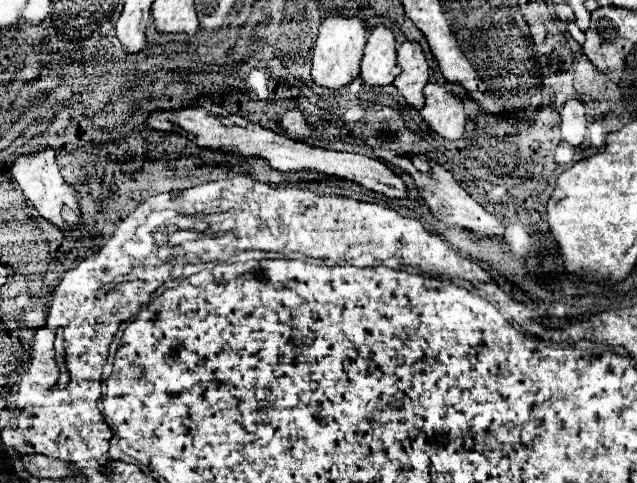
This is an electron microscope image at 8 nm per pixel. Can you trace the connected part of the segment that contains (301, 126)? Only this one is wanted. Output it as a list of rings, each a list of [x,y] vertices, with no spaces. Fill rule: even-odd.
[[[290,110],[282,118],[282,132],[290,138],[298,138],[298,136],[312,136],[314,130],[312,130],[312,126],[306,124],[300,110]]]

